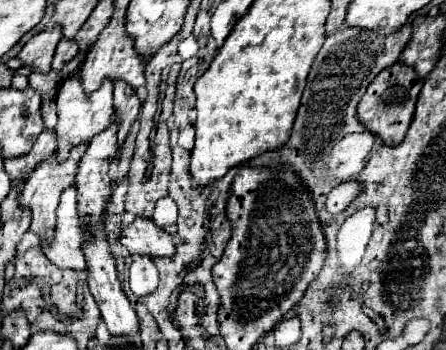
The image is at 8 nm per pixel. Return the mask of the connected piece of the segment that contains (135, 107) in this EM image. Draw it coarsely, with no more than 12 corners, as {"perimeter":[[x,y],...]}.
{"perimeter":[[115,81],[115,113],[123,145],[141,101],[129,83]]}

